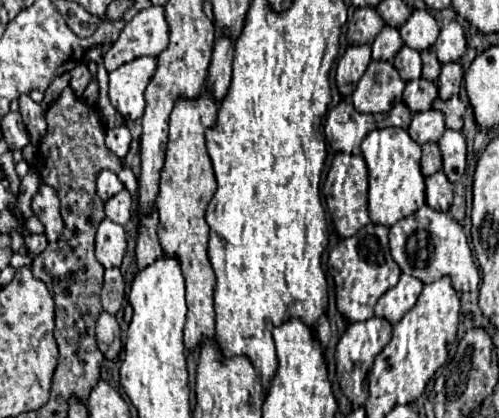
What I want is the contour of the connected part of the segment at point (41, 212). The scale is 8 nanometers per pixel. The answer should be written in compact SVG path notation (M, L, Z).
M41 185L37 195L33 197L33 213L45 227L45 237L49 243L55 243L63 233L63 219L59 215L59 197L53 187Z

